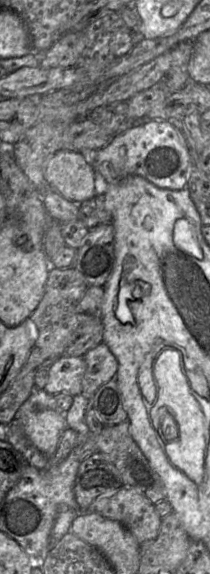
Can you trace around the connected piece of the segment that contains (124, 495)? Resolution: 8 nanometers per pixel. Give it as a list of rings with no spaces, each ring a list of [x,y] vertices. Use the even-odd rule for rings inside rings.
[[[121,487],[111,495],[98,497],[87,511],[97,512],[106,518],[121,523],[133,534],[140,545],[158,536],[162,521],[155,505],[143,493],[130,487]]]

